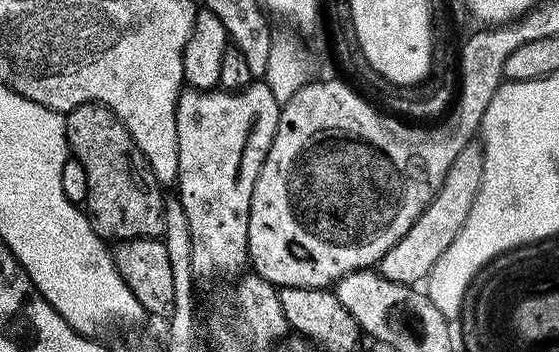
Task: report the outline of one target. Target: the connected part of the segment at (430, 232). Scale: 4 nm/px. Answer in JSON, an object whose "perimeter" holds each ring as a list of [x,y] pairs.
{"perimeter":[[[472,144],[461,148],[461,153],[457,155],[457,160],[453,160],[453,168],[449,168],[440,190],[417,216],[412,227],[397,240],[397,244],[393,244],[393,248],[389,248],[389,252],[385,252],[383,258],[377,263],[378,273],[384,278],[406,286],[422,283],[433,268],[433,264],[437,264],[441,252],[445,252],[445,248],[453,244],[457,232],[461,232],[473,208],[473,200],[477,200],[477,192],[481,188],[482,179],[482,145]]]}

